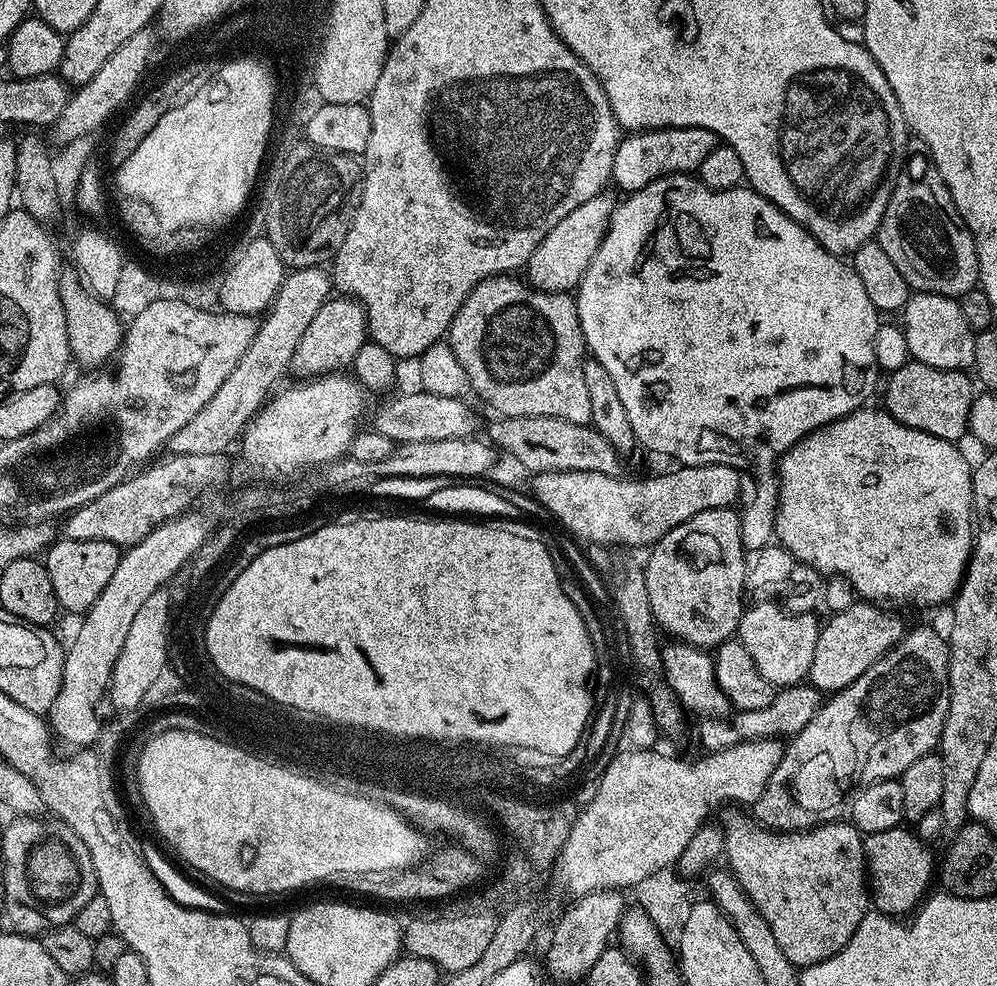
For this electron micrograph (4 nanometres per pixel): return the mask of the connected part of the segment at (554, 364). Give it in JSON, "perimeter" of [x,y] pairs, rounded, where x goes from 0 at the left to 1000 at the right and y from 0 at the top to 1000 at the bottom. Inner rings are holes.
{"perimeter":[[[503,278],[482,286],[463,306],[449,333],[447,347],[463,375],[467,375],[472,397],[478,398],[503,423],[551,422],[589,430],[593,427],[593,414],[585,383],[588,350],[577,303],[569,296],[542,296],[518,282],[514,278]]]}

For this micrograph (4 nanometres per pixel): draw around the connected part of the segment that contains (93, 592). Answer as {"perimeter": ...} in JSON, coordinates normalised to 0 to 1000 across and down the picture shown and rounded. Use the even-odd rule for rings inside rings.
{"perimeter":[[[60,546],[60,549],[56,553],[54,552],[47,557],[49,560],[46,575],[50,582],[50,590],[54,590],[57,614],[63,620],[65,617],[68,621],[83,623],[96,610],[98,602],[102,602],[106,590],[110,590],[110,586],[114,586],[114,578],[118,578],[118,570],[122,563],[121,557],[105,548],[78,550]]]}

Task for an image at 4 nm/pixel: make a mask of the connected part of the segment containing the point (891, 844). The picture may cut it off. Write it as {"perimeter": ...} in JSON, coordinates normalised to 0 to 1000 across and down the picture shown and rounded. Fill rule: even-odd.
{"perimeter":[[[895,839],[870,845],[867,851],[869,888],[872,894],[873,915],[878,924],[896,931],[911,923],[916,924],[926,909],[939,880],[933,860],[910,839]]]}

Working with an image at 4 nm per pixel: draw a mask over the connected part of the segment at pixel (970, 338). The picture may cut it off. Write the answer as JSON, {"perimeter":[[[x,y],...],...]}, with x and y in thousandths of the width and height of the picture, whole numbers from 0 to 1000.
{"perimeter":[[[916,295],[905,313],[906,320],[905,336],[911,348],[912,362],[918,368],[960,375],[975,373],[979,341],[972,333],[969,323],[965,323],[962,303]]]}

